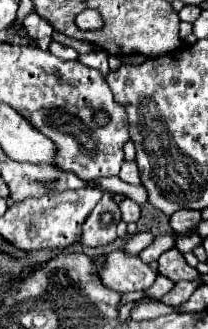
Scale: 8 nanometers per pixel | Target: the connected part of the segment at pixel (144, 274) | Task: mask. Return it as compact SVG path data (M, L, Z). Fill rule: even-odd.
M119 249L107 255L107 267L101 271L103 285L119 293L143 291L155 281L155 277L157 275L139 257L129 257Z

